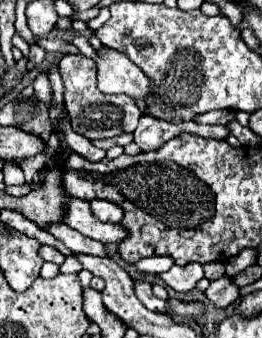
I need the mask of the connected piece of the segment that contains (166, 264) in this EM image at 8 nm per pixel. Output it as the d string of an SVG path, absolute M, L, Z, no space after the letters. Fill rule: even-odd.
M152 256L152 258L142 258L136 262L136 268L142 272L150 272L150 274L160 274L166 272L170 266L174 264L174 260L170 256Z

